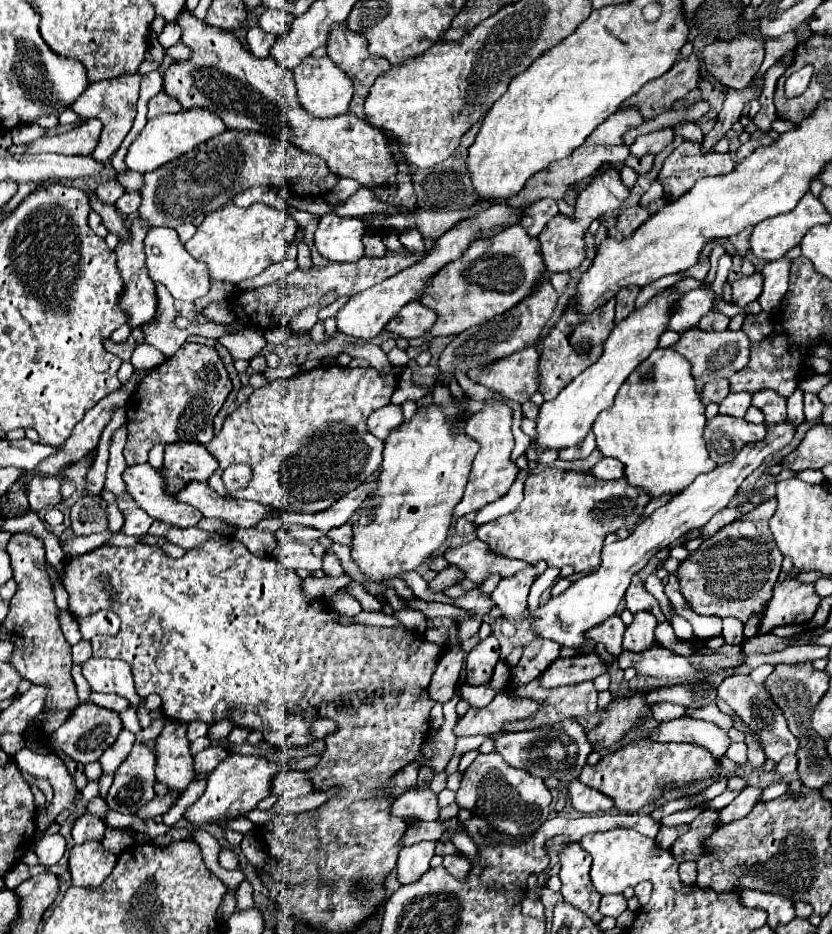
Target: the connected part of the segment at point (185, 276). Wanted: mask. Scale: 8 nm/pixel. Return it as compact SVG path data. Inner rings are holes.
M150 228L148 236L144 240L144 248L146 248L146 266L148 266L150 278L154 282L164 284L176 300L194 302L196 298L202 298L204 294L208 294L210 276L208 276L206 264L198 262L196 258L192 258L186 252L186 248L178 240L176 230L172 230L172 228Z

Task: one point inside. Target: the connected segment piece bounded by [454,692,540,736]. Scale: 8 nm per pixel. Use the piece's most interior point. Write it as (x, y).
(488, 720)

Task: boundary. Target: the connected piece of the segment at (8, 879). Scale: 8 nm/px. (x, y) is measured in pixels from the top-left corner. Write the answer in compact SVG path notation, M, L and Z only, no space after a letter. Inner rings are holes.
M20 862L20 864L16 864L3 876L6 888L15 889L22 882L28 880L28 878L32 878L32 876L36 876L36 874L44 872L44 870L46 870L46 868L44 868L44 866L40 866L40 864L38 864L38 866L26 866L24 862Z

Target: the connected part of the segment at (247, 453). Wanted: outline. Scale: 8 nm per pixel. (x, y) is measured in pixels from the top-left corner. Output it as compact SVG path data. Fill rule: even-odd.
M330 364L324 368L300 372L292 378L274 380L254 390L252 396L226 418L222 430L206 446L208 452L218 460L218 468L210 476L208 486L214 488L218 494L242 498L242 500L254 500L260 504L270 504L286 512L292 512L292 510L322 512L330 508L338 498L342 498L342 494L348 494L350 490L366 482L380 466L384 442L374 438L368 432L366 418L374 410L390 404L390 396L394 388L396 388L394 374L382 376L374 368L350 368L350 366L344 368L344 366ZM234 462L250 464L252 480L246 488L228 492L224 488L222 472Z

